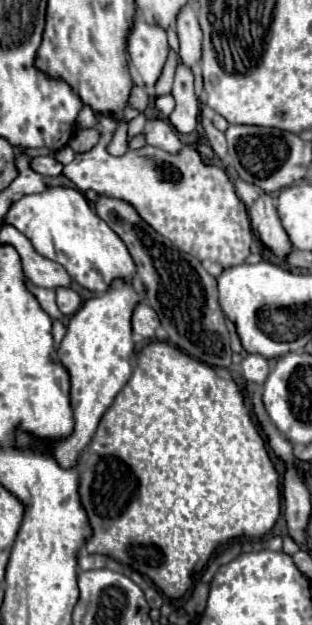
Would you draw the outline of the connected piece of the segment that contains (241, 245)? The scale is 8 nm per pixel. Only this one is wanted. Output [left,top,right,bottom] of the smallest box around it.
[64,105,254,277]

